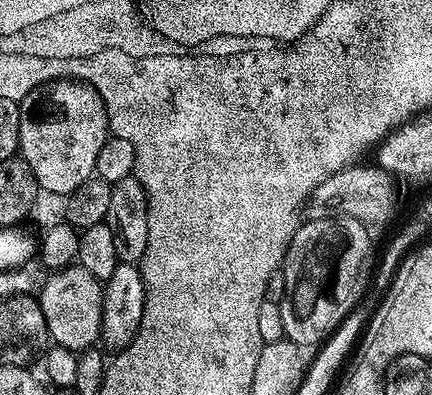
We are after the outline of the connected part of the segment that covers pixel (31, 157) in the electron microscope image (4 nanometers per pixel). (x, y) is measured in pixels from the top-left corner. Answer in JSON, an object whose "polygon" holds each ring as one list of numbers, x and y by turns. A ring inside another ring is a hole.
{"polygon":[[74,78,50,80,38,84,19,101,18,155,22,156,25,162,29,162,29,170,33,170,33,178,37,178,39,187,44,193,52,192,55,196,66,198,83,182,94,177,97,154,101,146,105,146,108,135,107,107,101,94,97,94,92,84]]}

